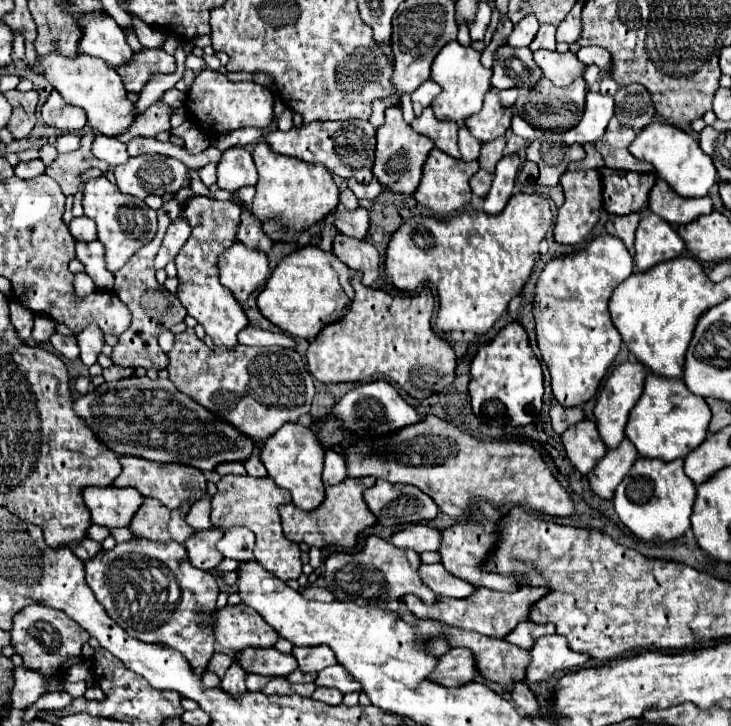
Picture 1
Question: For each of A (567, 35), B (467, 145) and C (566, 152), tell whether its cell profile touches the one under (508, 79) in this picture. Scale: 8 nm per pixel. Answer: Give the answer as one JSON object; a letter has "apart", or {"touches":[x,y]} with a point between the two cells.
{"A":"apart","B":"apart","C":"apart"}

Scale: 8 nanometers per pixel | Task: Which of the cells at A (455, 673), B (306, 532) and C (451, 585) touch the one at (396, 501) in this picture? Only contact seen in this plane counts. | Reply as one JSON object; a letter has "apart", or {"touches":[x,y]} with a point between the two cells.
{"A":"apart","B":{"touches":[367,504]},"C":"apart"}

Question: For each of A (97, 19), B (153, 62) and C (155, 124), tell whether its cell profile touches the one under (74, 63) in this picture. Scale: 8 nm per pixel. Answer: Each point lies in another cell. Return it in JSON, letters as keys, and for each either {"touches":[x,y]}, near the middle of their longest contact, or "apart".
{"A":{"touches":[98,58]},"B":{"touches":[121,80]},"C":{"touches":[127,128]}}

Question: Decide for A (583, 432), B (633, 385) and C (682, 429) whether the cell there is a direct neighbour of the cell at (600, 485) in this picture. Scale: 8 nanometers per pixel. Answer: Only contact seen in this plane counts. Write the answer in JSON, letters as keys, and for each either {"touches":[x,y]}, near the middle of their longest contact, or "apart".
{"A":{"touches":[597,462]},"B":{"touches":[618,445]},"C":{"touches":[633,445]}}

